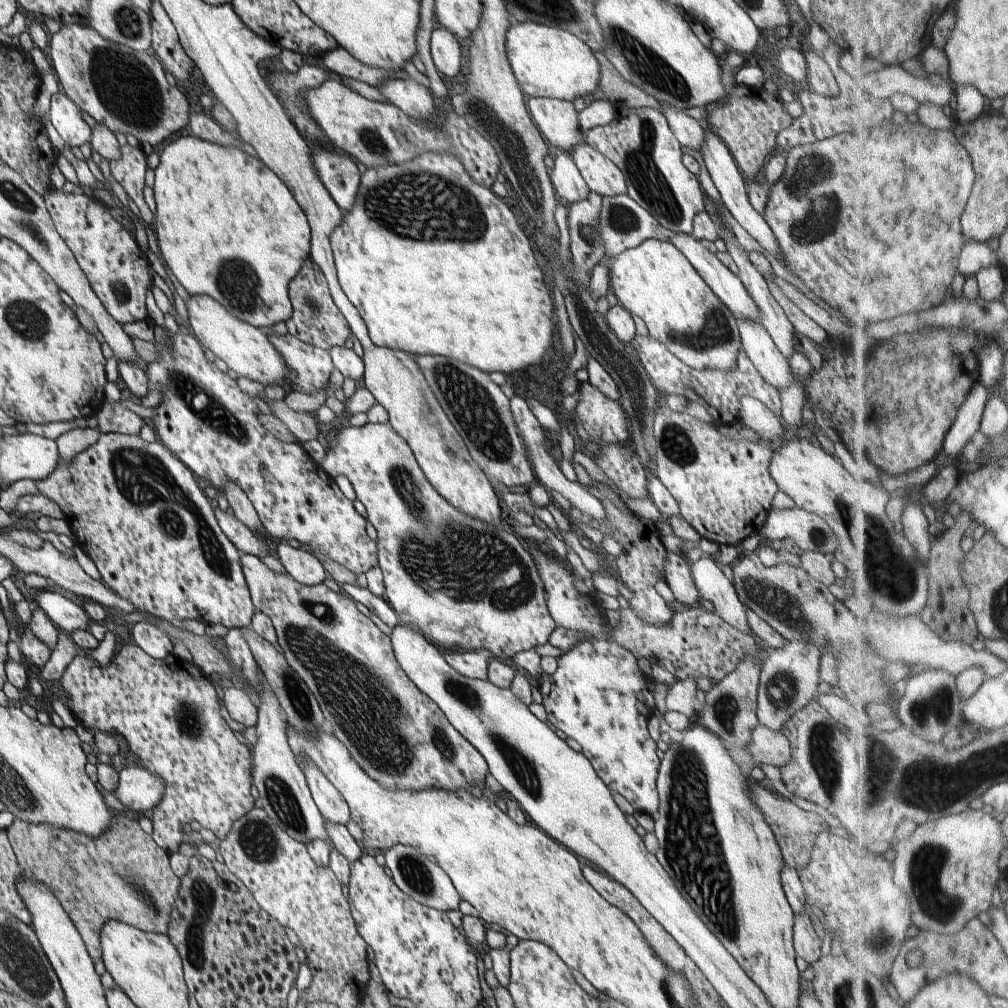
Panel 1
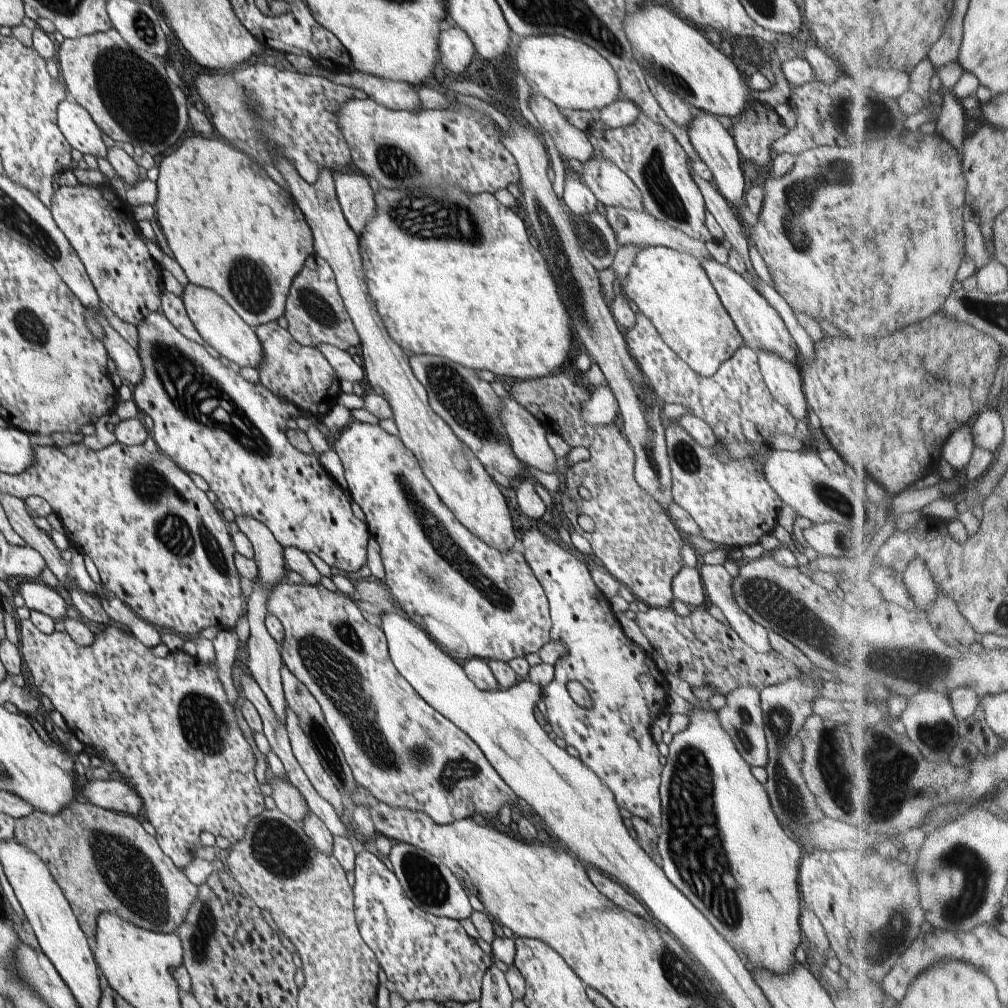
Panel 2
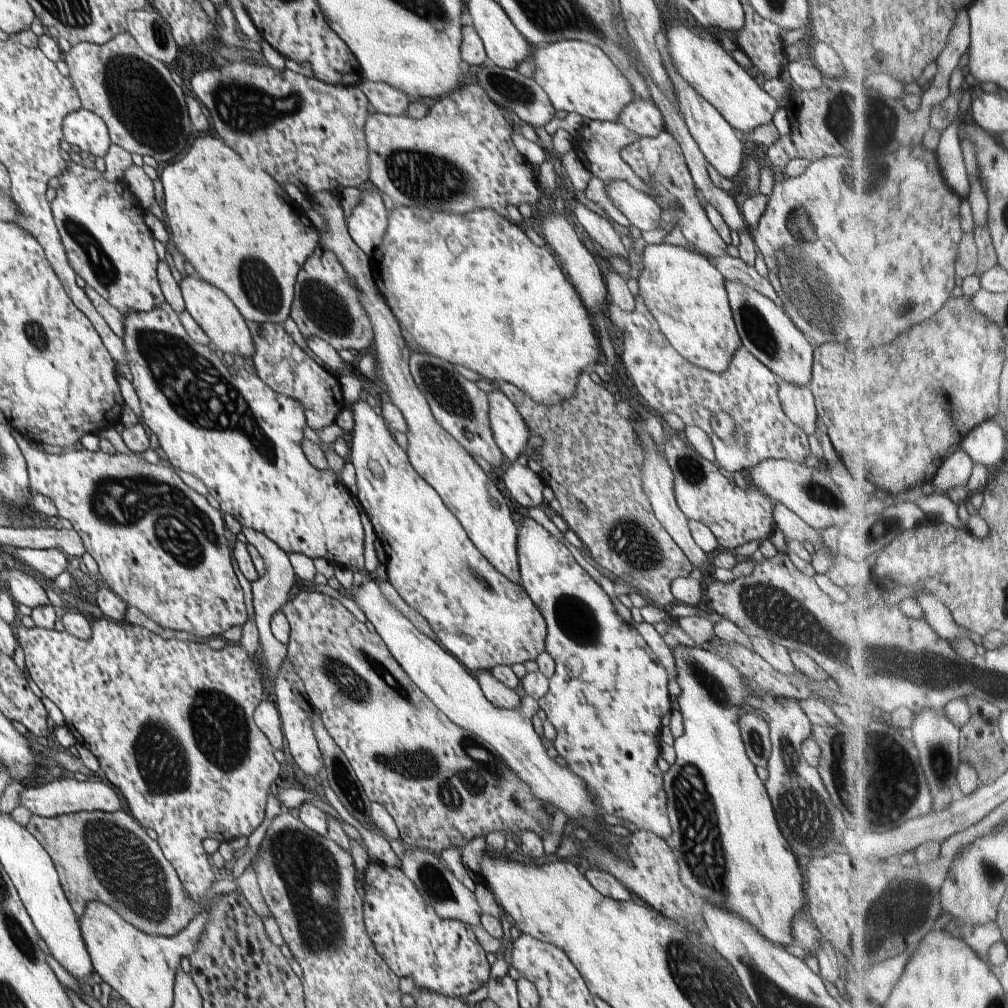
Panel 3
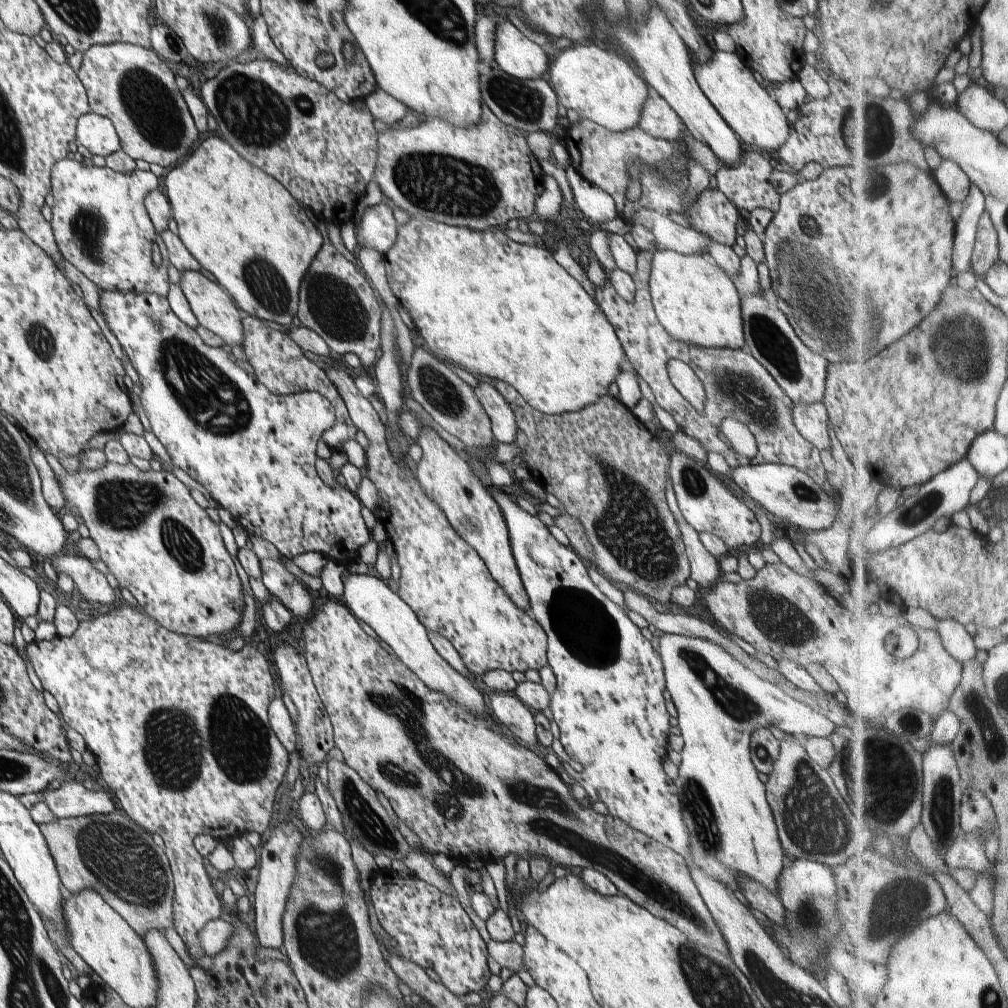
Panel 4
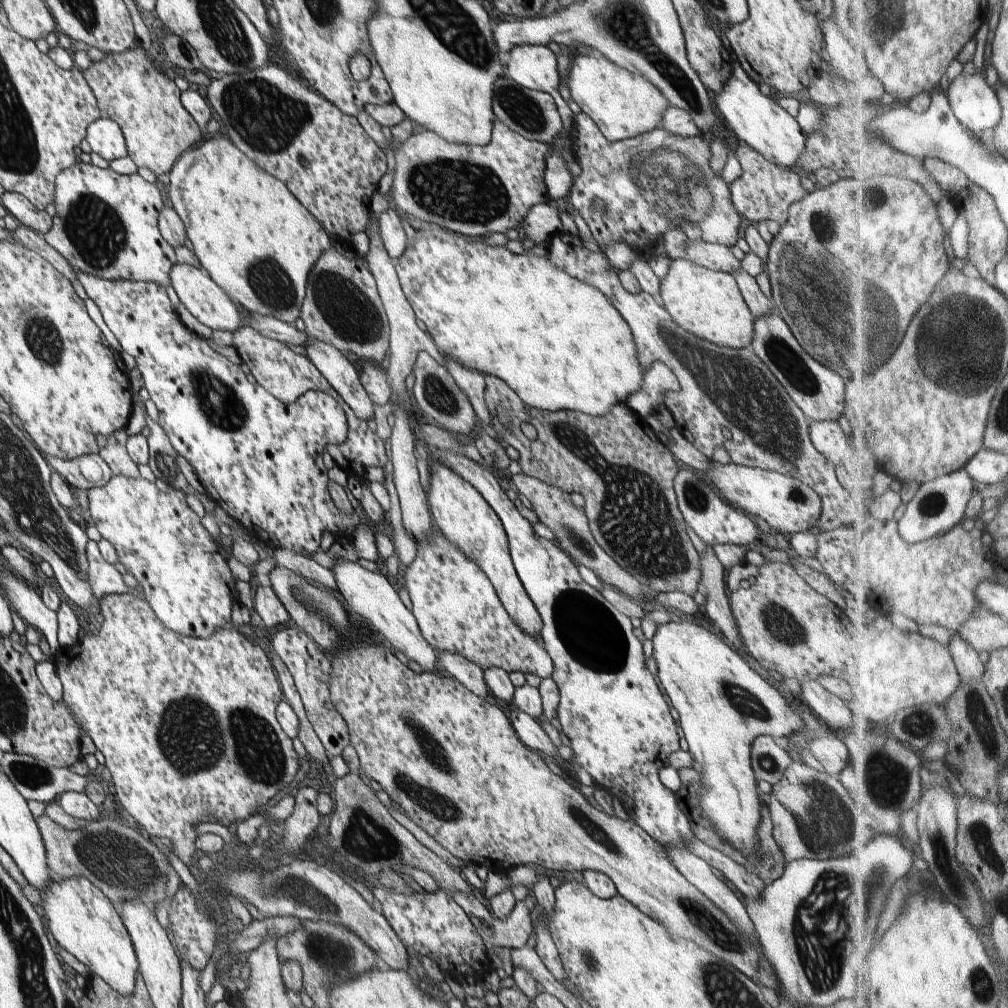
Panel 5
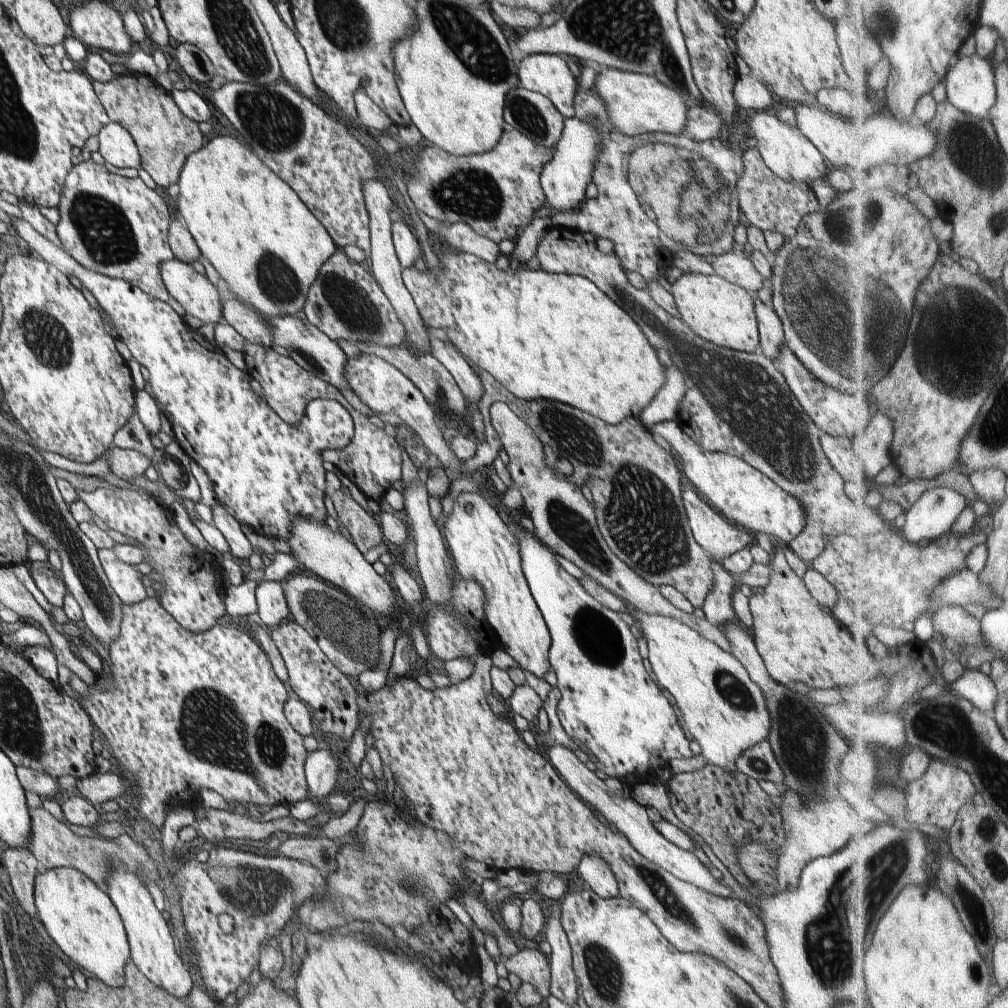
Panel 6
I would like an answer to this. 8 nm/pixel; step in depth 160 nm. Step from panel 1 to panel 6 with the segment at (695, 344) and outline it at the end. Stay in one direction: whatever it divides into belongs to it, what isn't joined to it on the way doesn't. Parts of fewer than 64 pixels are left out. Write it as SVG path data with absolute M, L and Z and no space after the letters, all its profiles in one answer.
M684 273L674 285L667 285L673 294L682 319L698 336L714 345L735 351L754 353L759 345L755 313L755 295L718 275Z

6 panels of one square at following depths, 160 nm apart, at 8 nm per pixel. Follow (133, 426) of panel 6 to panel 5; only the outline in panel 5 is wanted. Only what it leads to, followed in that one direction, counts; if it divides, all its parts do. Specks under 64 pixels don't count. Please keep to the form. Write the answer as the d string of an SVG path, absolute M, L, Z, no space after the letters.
M125 429L113 432L107 436L106 445L99 448L98 454L106 461L114 475L125 476L126 478L142 478L137 464L127 453L129 436Z

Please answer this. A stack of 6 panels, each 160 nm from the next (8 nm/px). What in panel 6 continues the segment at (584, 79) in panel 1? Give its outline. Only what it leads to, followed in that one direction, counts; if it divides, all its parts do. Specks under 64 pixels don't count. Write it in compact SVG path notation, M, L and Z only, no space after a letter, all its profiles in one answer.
M603 68L594 89L606 102L609 119L622 134L668 133L682 135L687 125L690 106L687 100L672 87L662 84L656 77L644 73L631 73Z

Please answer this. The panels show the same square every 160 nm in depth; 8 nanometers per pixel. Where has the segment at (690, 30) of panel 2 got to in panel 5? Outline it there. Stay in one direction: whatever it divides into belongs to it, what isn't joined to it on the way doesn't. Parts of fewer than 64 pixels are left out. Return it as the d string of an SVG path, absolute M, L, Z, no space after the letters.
M738 60L724 88L714 93L714 108L722 122L728 122L739 140L762 154L766 160L785 169L794 169L805 151L806 134L798 121L770 97L760 93L759 84L754 82Z

